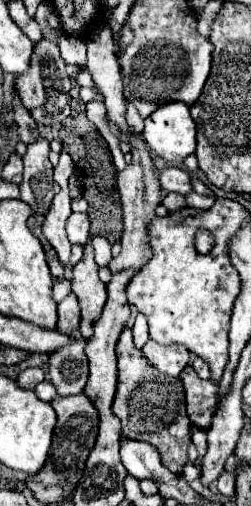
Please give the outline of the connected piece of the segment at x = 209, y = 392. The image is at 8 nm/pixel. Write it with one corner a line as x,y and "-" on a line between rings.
190,365
184,367
180,379
186,389
186,411
190,423
198,429
210,429
210,421
218,405
218,385
214,381
200,379

